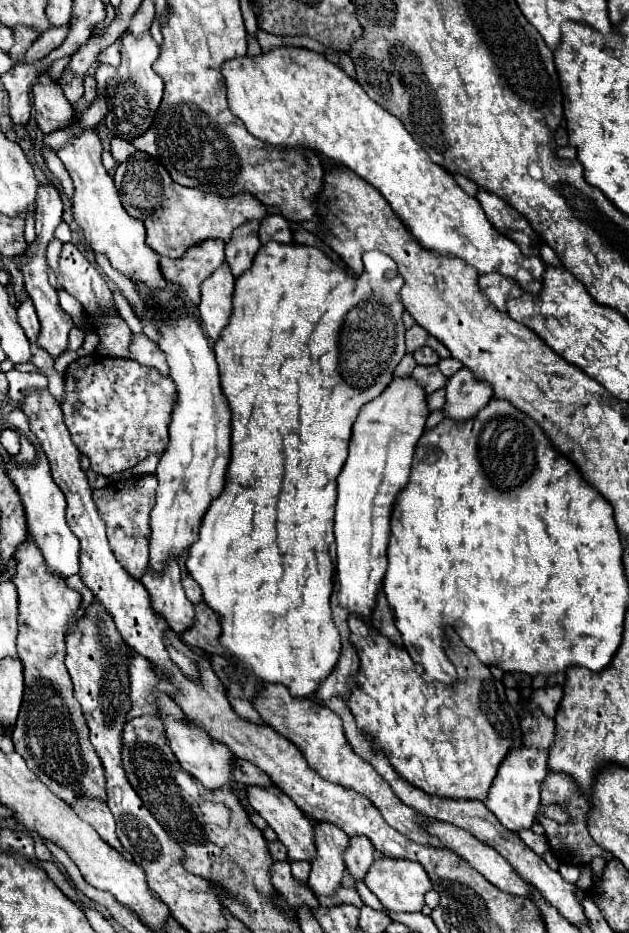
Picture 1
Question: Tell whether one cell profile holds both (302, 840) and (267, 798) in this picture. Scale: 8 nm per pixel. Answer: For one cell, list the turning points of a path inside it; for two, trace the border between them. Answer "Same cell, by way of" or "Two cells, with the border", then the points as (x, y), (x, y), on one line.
Same cell, by way of (284, 817)

